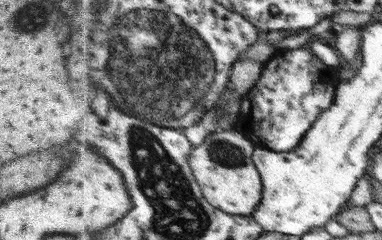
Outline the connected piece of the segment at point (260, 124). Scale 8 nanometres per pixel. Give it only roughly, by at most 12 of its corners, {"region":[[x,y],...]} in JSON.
{"region":[[310,46],[280,52],[235,130],[294,153],[342,83]]}

